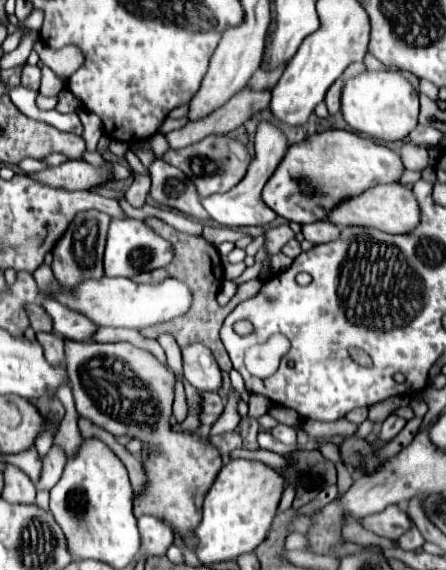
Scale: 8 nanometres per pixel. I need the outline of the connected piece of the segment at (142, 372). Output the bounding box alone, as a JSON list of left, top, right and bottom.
[65,339,223,547]

